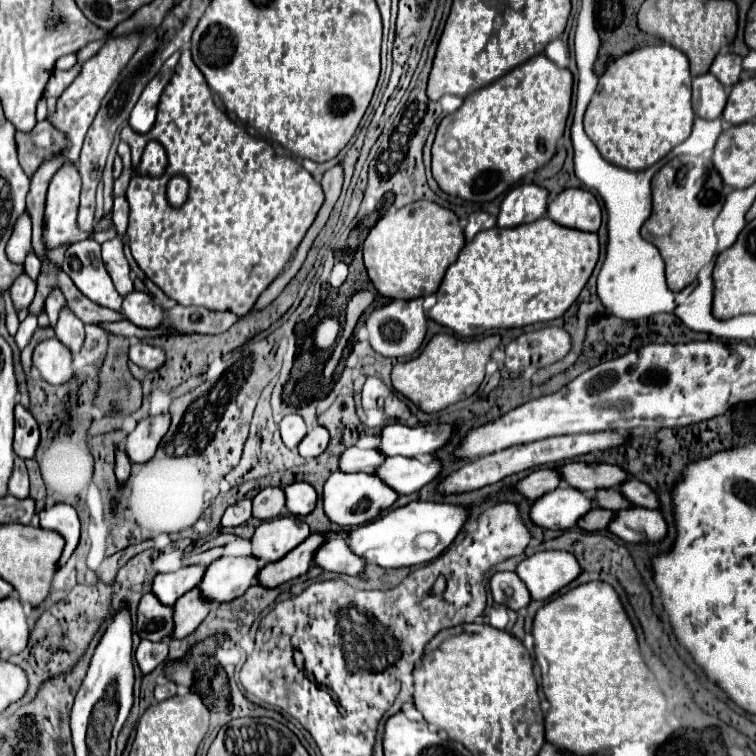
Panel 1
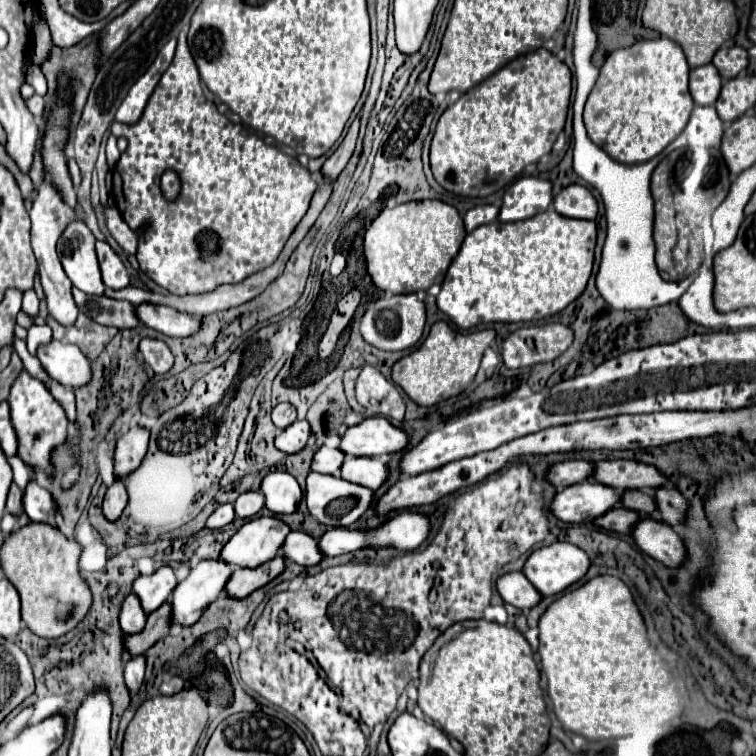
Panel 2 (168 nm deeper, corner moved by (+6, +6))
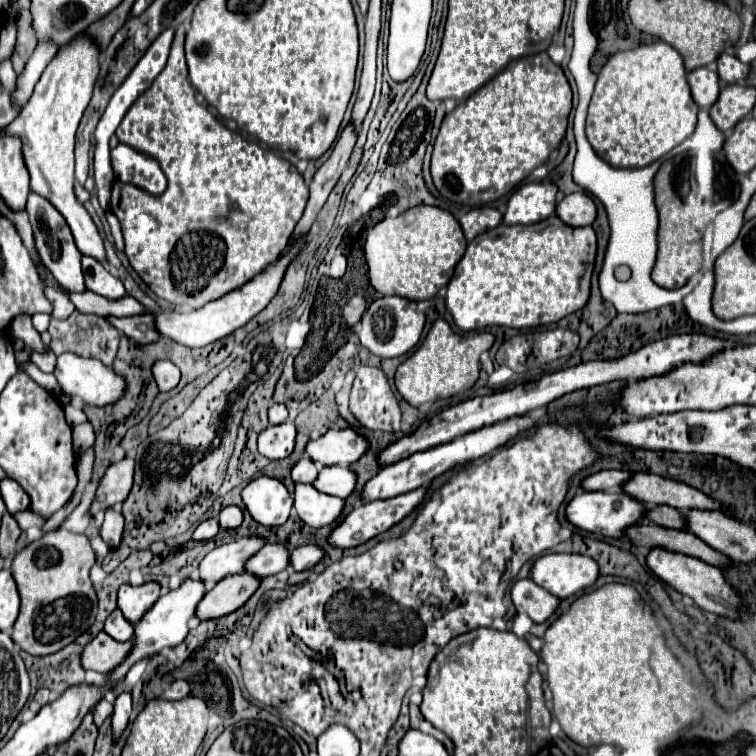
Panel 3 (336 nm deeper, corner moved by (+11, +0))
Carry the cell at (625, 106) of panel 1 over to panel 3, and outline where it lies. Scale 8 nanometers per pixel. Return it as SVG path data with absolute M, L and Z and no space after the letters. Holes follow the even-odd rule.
M666 42L616 52L602 66L588 108L586 136L596 154L618 168L642 168L684 142L696 128L698 106L690 96L682 56Z

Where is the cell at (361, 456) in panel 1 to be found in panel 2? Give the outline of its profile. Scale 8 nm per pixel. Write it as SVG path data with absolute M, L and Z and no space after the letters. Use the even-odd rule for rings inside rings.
M321 446L311 462L311 470L313 472L321 472L321 474L339 474L341 470L341 462L345 462L345 454L341 454L339 448L329 448L329 446Z

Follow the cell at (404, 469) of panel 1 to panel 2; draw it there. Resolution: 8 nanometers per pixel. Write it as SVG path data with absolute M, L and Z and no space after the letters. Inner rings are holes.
M345 458L341 466L341 478L349 482L357 482L371 490L381 488L389 480L389 466L379 458Z

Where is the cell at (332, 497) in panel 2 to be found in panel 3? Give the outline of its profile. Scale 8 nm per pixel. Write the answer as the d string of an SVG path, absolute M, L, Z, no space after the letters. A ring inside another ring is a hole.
M296 484L294 490L294 510L312 528L322 528L332 524L344 508L344 500L316 492L312 484Z

